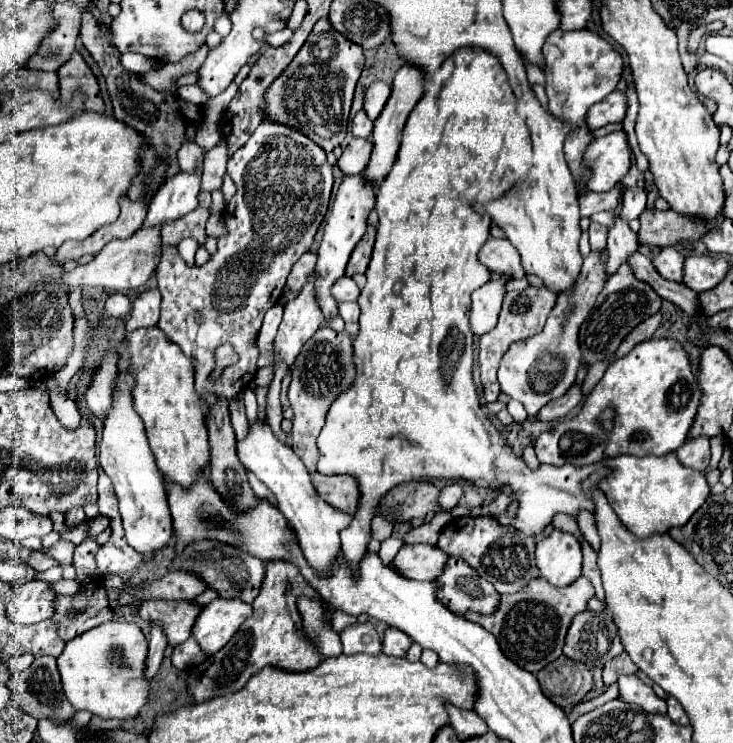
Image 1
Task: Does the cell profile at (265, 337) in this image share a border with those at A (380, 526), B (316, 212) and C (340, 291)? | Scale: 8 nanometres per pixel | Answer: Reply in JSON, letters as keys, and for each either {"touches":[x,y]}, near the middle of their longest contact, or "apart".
{"A":"apart","B":{"touches":[263,318]},"C":"apart"}

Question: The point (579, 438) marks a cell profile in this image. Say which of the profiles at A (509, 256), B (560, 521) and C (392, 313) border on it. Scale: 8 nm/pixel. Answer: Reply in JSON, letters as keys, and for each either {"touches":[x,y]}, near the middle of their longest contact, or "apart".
{"A":"apart","B":"apart","C":{"touches":[570,463]}}

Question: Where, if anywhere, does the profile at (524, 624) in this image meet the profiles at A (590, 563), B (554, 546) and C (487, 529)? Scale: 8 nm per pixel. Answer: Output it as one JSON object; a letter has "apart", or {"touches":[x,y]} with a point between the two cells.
{"A":{"touches":[591,582]},"B":{"touches":[557,585]},"C":{"touches":[522,588]}}

